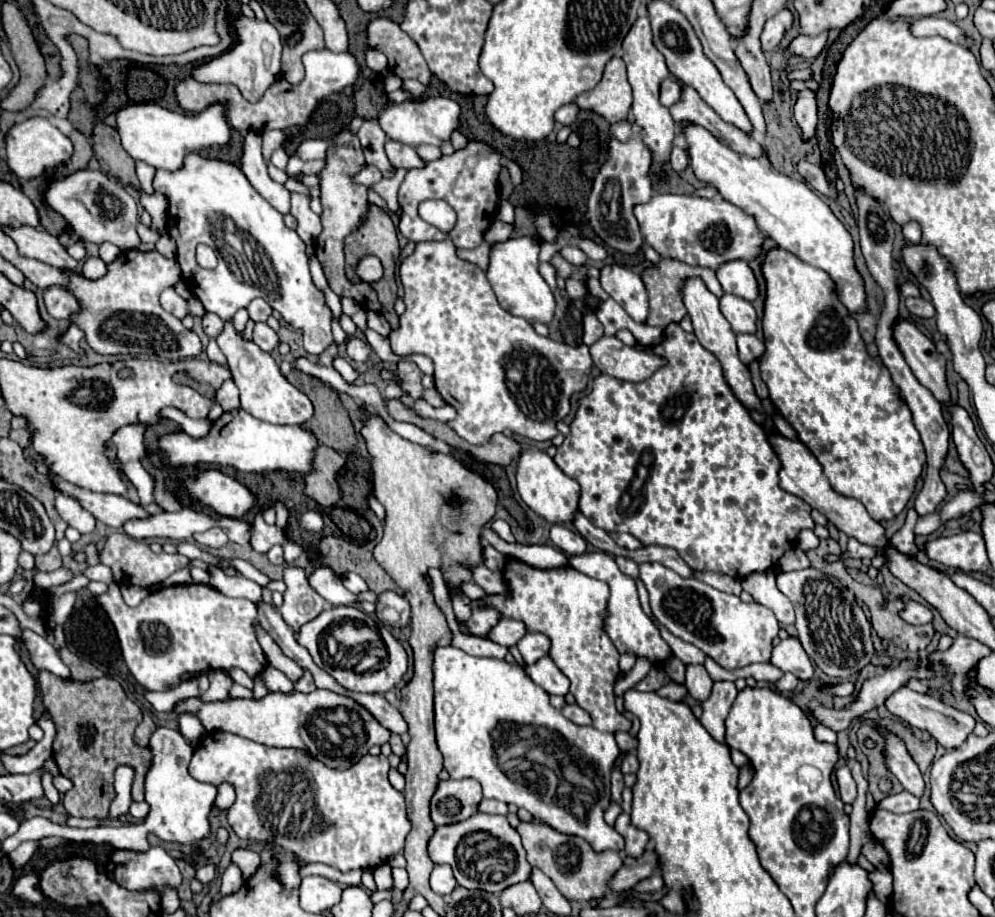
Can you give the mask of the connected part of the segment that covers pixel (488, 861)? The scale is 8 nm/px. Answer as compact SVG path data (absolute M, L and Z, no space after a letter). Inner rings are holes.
M480 811L460 823L436 827L428 843L428 855L434 863L448 863L458 885L490 893L500 893L504 887L526 881L530 871L520 835L508 819L504 815L488 815Z

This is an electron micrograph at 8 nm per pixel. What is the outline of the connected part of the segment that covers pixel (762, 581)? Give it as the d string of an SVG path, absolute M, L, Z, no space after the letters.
M768 569L762 573L750 573L742 579L742 589L748 591L756 603L774 611L780 625L794 623L794 607L790 599L776 587L778 569Z

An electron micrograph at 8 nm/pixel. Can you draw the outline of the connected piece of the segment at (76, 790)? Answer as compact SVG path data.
M40 671L38 683L44 707L50 711L56 725L52 757L58 771L74 783L74 787L62 795L66 813L74 817L106 817L108 807L116 797L114 769L122 763L136 771L132 801L144 801L144 777L152 753L132 741L134 729L142 721L142 711L126 697L120 683L110 677L82 683L76 679L60 679L50 671Z

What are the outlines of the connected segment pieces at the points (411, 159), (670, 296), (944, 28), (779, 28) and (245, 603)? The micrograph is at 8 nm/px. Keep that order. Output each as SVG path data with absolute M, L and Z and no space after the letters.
M388 139L384 149L386 149L386 155L388 155L388 159L390 159L390 163L394 167L414 169L414 167L422 167L424 165L424 161L418 157L418 153L410 145L404 145L404 143Z
M662 257L658 263L654 263L652 267L644 269L642 273L642 281L648 289L648 295L650 295L650 311L648 311L648 319L644 325L652 325L652 327L664 327L672 321L680 321L684 315L686 315L686 307L684 307L684 301L682 301L682 287L684 287L684 281L690 279L690 277L700 277L704 281L704 285L716 295L720 297L724 291L714 275L712 269L704 269L704 267L692 267L692 265L686 265L682 261L676 261L676 259L668 259L668 257Z
M922 17L922 19L914 19L910 23L910 33L914 37L928 37L928 35L940 35L950 39L952 43L970 47L970 39L964 37L964 33L948 19L942 17Z
M782 9L772 19L768 19L768 23L764 25L764 31L760 35L760 43L762 43L764 53L772 51L780 43L782 35L790 27L790 23L792 23L792 11L788 11L788 9Z
M116 583L108 585L108 591L104 595L94 597L94 601L104 609L110 623L116 629L116 637L120 641L122 657L134 675L134 679L152 691L166 691L168 685L176 687L178 677L184 671L208 671L208 669L224 669L240 667L250 677L256 677L266 667L266 655L262 653L256 635L254 635L254 621L258 619L256 605L248 599L234 599L226 597L220 591L212 589L210 585L174 585L174 587L162 587L154 593L150 593L138 607L128 607L120 595L120 587Z

